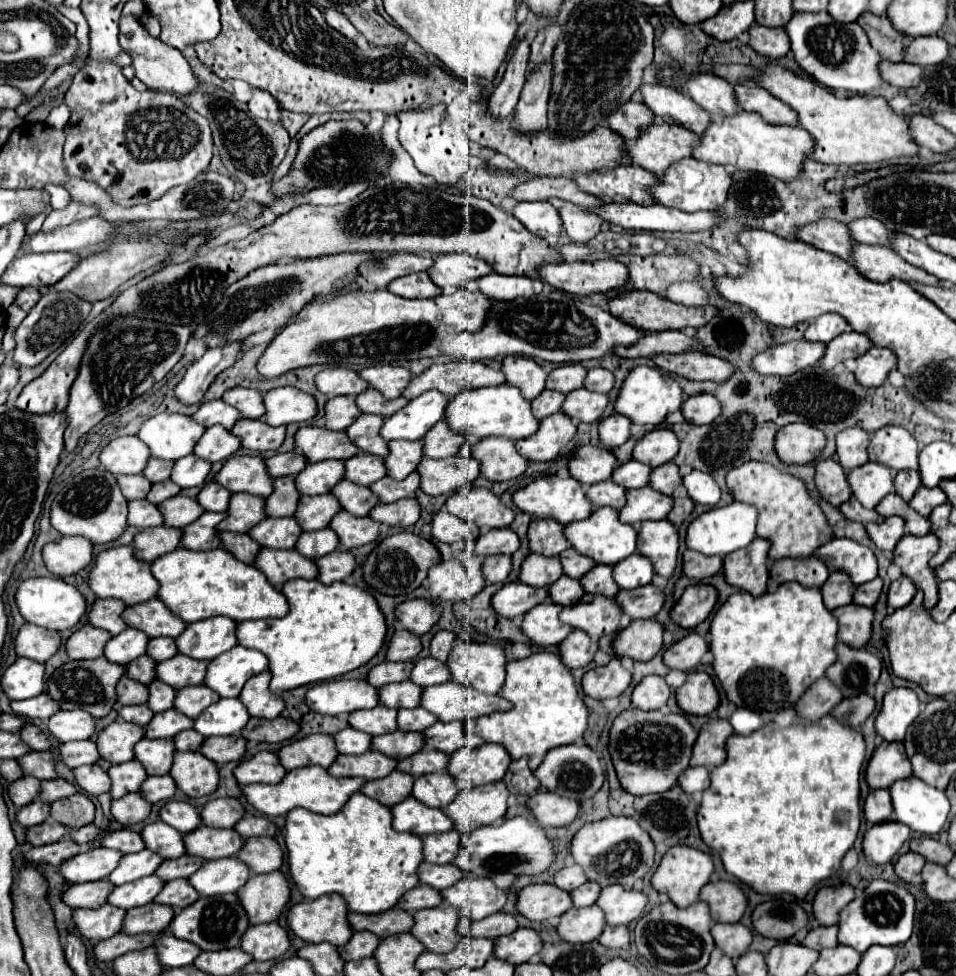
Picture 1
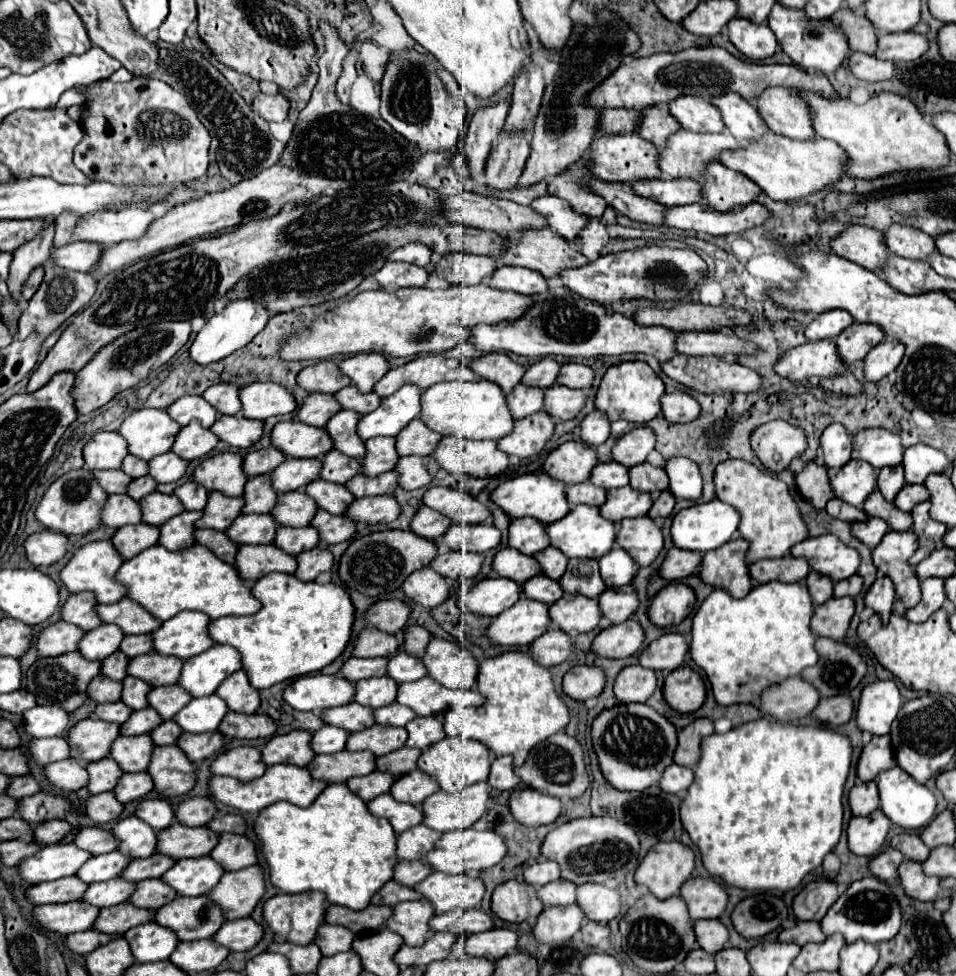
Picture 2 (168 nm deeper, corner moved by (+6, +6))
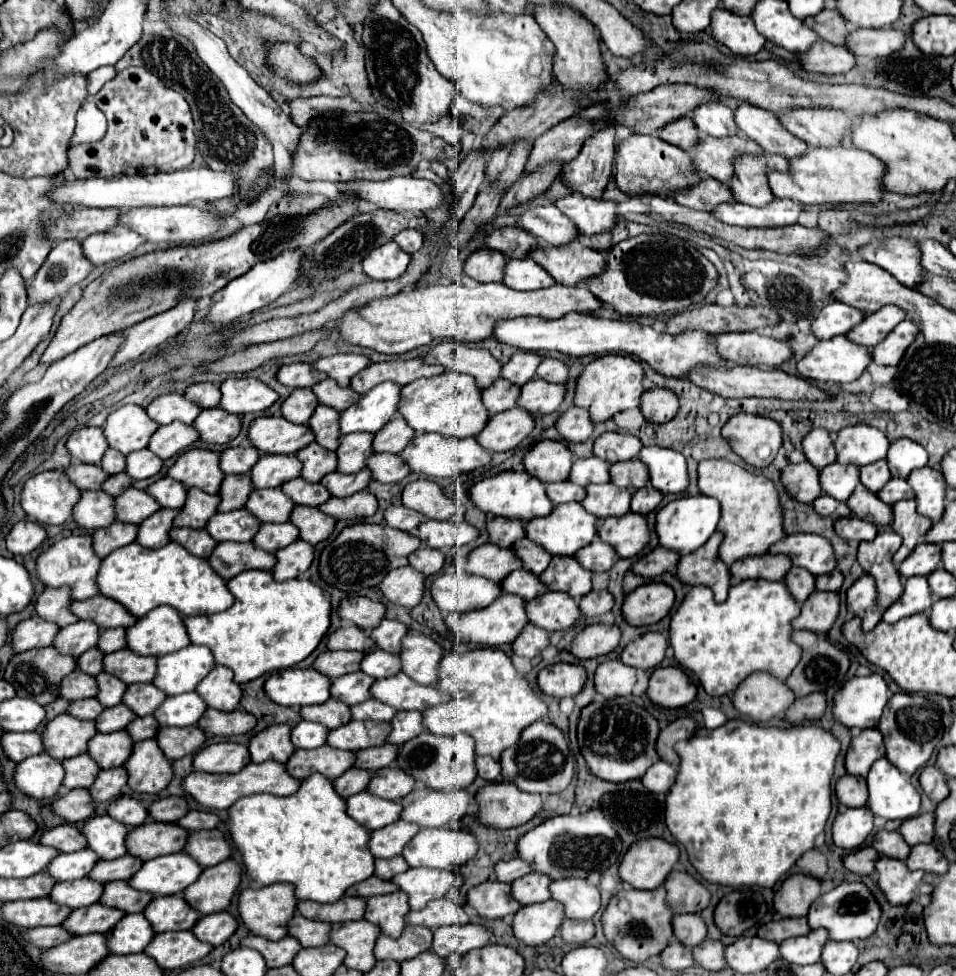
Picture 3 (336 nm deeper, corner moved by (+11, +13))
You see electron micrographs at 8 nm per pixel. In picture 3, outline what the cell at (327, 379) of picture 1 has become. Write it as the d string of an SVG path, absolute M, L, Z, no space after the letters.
M292 363L292 365L284 365L278 371L278 381L290 389L298 389L298 387L314 387L316 383L324 381L328 375L324 375L322 371L318 371L316 367L312 367L310 363Z

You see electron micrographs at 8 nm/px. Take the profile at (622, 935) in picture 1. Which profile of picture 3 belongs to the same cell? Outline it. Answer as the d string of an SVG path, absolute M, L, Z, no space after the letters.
M566 919L564 925L560 927L562 939L566 943L574 943L574 945L584 945L594 937L594 923L592 921L572 921Z

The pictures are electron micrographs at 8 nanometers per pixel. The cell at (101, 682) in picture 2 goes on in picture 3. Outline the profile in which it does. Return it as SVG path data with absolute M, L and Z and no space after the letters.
M72 671L68 677L64 677L62 685L60 685L60 697L68 699L68 701L76 701L76 699L88 699L88 697L96 697L98 695L98 683L96 677L82 673L82 671Z

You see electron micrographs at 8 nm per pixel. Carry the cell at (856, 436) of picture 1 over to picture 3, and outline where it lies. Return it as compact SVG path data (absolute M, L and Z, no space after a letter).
M824 427L812 429L804 441L804 455L806 459L816 467L816 469L824 469L826 465L836 461L836 449L834 449L834 441L830 437L830 431L826 431Z

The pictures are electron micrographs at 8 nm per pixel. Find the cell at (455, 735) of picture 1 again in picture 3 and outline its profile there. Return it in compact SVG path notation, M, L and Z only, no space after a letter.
M398 711L396 717L392 719L392 733L388 737L388 743L404 745L422 731L424 731L424 723L420 711Z

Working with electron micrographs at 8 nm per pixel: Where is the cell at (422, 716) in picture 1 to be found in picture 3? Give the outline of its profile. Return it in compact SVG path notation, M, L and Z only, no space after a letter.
M368 699L360 705L352 707L352 719L360 719L360 721L392 721L396 715L396 709L392 709L390 705L384 705L378 699Z

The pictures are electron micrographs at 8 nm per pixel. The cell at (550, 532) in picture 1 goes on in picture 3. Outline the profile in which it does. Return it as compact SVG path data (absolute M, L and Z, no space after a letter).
M494 517L488 521L488 533L490 533L490 543L500 547L512 547L516 541L526 537L526 527L520 519Z

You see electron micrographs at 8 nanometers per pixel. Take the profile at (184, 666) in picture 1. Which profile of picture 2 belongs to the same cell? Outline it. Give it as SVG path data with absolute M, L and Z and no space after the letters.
M149 652L145 656L135 656L129 662L129 676L135 676L149 686L171 686L177 684L183 660L173 656L161 656Z

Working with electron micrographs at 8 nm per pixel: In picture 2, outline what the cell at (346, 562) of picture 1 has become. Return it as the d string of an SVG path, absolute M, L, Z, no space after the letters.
M317 546L313 550L307 550L307 552L301 552L295 556L297 560L297 570L295 570L295 576L303 582L309 582L309 580L315 580L317 574L321 572L327 572L331 570L333 566L333 554L325 548L325 546Z

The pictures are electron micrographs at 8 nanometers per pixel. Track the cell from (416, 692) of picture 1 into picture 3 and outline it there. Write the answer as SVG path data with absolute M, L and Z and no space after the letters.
M362 671L348 673L344 677L338 677L332 683L330 695L352 707L356 703L372 699L372 683L374 683L374 677L366 677L366 673Z

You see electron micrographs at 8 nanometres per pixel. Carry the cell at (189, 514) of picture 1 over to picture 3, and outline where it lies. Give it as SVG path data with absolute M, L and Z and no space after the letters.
M126 489L120 497L116 497L116 515L124 523L140 525L152 513L160 509L160 503L142 489Z

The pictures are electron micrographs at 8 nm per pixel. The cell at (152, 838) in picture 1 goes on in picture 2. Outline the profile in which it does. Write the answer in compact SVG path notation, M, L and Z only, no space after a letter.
M135 816L117 820L111 832L117 840L117 850L125 852L125 856L147 858L155 852L155 844L157 844L155 830L143 820L137 820Z

